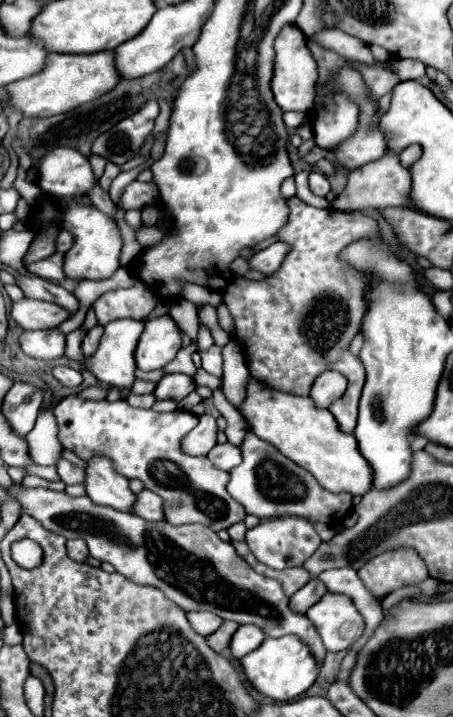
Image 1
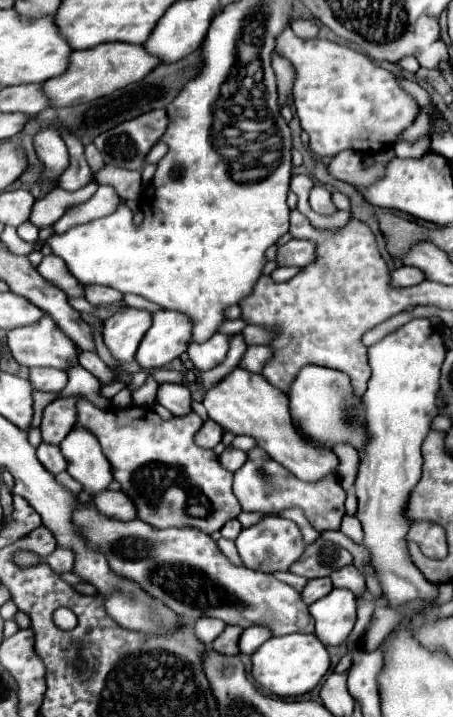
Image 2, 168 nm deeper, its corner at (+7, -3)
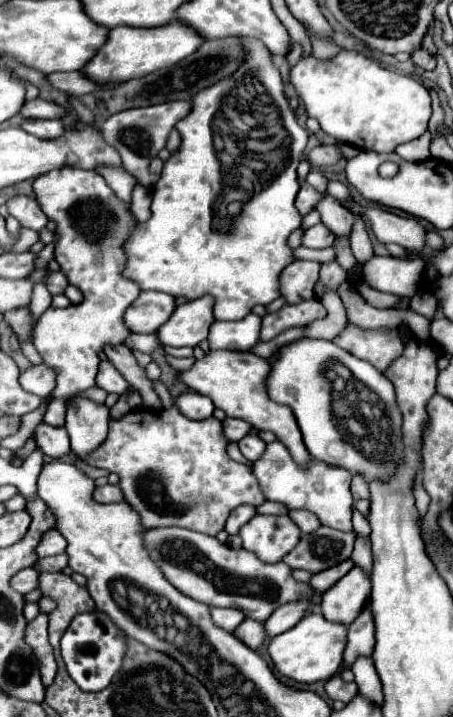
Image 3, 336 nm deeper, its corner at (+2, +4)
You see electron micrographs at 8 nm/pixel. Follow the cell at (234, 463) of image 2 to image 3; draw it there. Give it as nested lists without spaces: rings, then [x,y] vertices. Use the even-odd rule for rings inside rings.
[[[246,435],[242,441],[238,441],[238,447],[248,461],[256,461],[262,455],[262,449],[266,447],[266,443],[258,439],[258,435]]]

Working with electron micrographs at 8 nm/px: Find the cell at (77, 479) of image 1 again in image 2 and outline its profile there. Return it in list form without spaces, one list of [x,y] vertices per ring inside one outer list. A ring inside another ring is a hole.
[[[41,442],[39,448],[37,448],[37,458],[41,460],[41,464],[51,472],[51,474],[59,474],[67,468],[65,464],[65,458],[61,456],[61,450],[59,446],[53,446],[53,444],[47,444],[47,442]]]

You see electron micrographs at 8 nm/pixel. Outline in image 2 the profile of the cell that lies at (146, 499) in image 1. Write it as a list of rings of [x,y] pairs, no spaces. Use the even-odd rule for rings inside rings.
[[[105,490],[99,492],[93,498],[95,508],[107,516],[107,518],[115,518],[115,520],[133,520],[135,514],[135,506],[129,500],[129,496],[125,496],[123,492],[113,492],[113,490]]]

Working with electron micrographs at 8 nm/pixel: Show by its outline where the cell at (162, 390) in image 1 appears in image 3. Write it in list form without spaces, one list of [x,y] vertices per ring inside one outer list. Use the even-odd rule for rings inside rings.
[[[186,391],[178,395],[174,401],[174,407],[190,419],[204,419],[204,417],[210,417],[214,411],[212,401],[206,399],[206,395],[200,395],[194,391]]]

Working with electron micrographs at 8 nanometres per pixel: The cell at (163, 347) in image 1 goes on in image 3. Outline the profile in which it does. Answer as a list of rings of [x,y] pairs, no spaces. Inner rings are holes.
[[[200,297],[196,301],[188,301],[178,305],[170,319],[158,327],[156,335],[162,347],[196,347],[206,339],[208,327],[214,321],[212,315],[212,297]]]

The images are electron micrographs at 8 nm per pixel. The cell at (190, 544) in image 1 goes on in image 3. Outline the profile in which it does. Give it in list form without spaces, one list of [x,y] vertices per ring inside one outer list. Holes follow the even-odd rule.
[[[158,527],[144,529],[144,547],[150,559],[160,567],[166,579],[186,597],[206,603],[208,607],[232,607],[240,609],[254,621],[266,621],[274,609],[312,597],[308,583],[296,581],[292,569],[286,563],[266,565],[246,549],[230,549],[216,537],[196,533],[182,527]]]

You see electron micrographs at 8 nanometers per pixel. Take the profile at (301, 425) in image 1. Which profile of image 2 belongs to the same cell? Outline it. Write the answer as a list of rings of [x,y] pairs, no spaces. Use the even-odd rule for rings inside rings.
[[[241,366],[233,368],[221,382],[205,392],[203,406],[207,408],[211,420],[237,436],[245,434],[255,438],[259,448],[263,448],[269,456],[273,456],[273,460],[305,482],[317,482],[337,468],[337,456],[333,452],[321,450],[317,444],[307,442],[297,434],[289,416],[287,394],[271,386],[263,374],[253,374]]]

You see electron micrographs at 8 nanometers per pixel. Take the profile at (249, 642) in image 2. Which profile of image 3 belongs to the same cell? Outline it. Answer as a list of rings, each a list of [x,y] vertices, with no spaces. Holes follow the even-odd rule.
[[[306,603],[302,605],[282,605],[282,609],[276,609],[266,621],[264,621],[264,629],[268,637],[276,637],[280,633],[284,633],[286,629],[294,627],[306,613]]]

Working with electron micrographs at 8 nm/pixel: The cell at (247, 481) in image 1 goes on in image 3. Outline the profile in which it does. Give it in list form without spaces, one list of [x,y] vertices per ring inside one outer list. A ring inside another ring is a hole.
[[[280,441],[268,443],[258,461],[252,463],[252,473],[258,479],[260,491],[268,501],[278,501],[288,509],[308,509],[318,515],[320,523],[338,531],[352,531],[352,495],[350,495],[350,471],[328,465],[324,461],[312,461],[310,469],[300,469]]]

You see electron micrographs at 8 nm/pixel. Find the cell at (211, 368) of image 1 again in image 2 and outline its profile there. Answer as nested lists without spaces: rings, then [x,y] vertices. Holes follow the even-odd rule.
[[[217,332],[213,338],[209,338],[201,344],[191,342],[187,348],[187,354],[199,370],[211,370],[225,360],[225,356],[229,352],[229,340],[231,340],[229,334]]]

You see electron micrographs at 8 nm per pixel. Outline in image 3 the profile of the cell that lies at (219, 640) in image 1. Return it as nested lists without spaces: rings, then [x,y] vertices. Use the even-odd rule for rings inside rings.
[[[244,619],[236,629],[234,629],[234,635],[244,643],[244,645],[250,645],[250,649],[256,649],[258,645],[264,643],[264,633],[262,633],[262,623],[258,621],[250,621],[250,619]]]

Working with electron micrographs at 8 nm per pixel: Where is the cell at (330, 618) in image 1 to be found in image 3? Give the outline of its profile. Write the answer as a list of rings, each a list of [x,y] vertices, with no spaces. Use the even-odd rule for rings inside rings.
[[[352,567],[334,587],[322,593],[322,615],[328,621],[350,625],[370,597],[370,579],[360,567]]]

